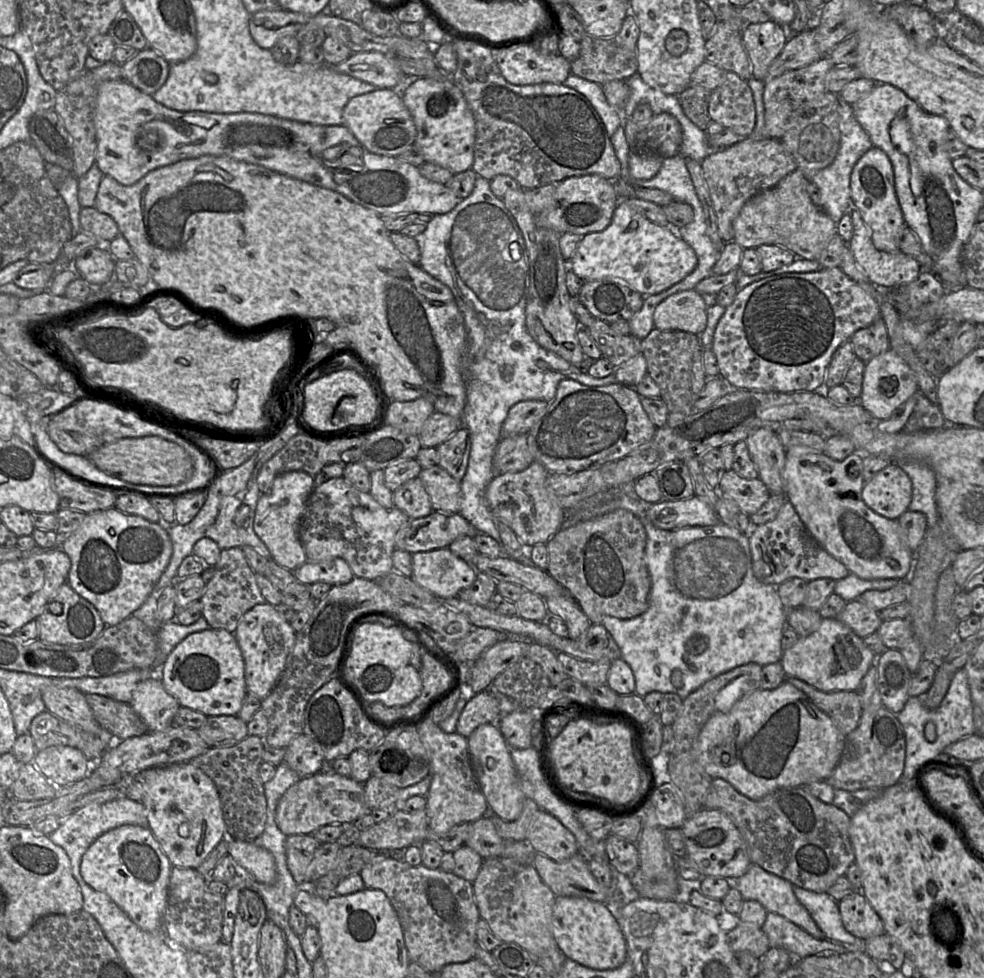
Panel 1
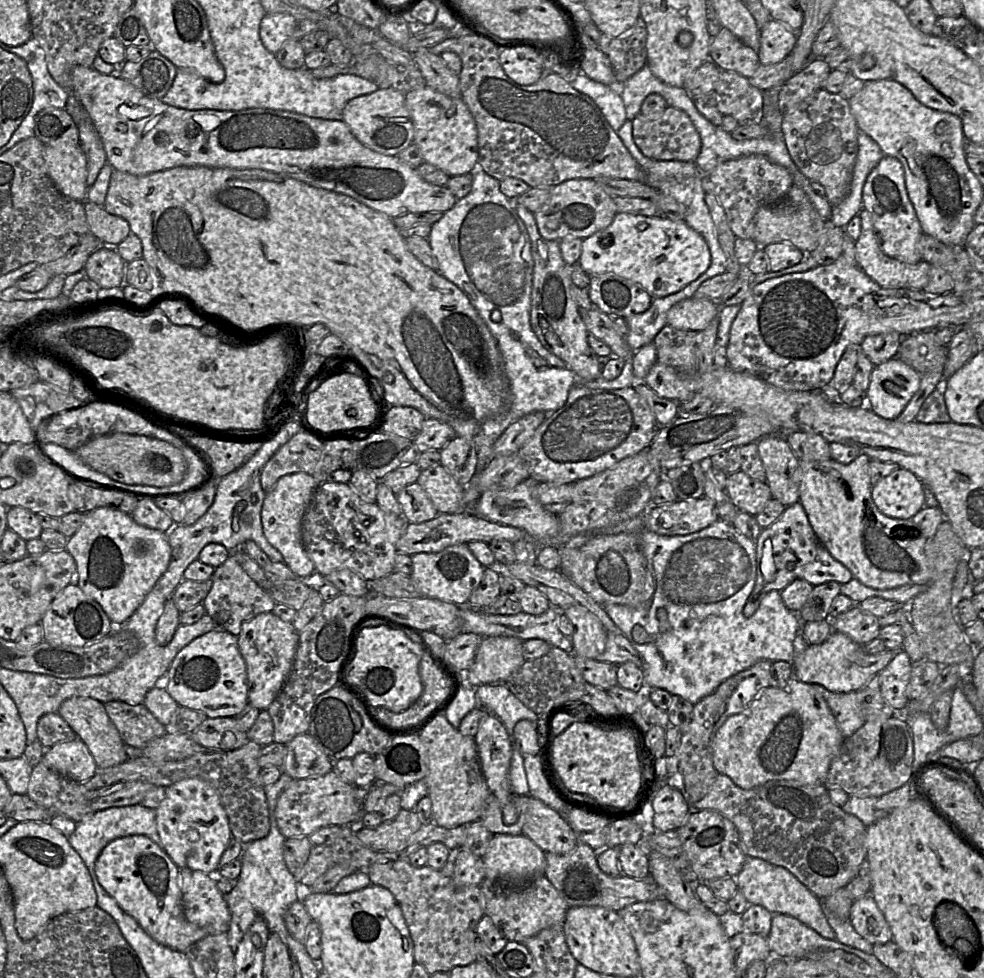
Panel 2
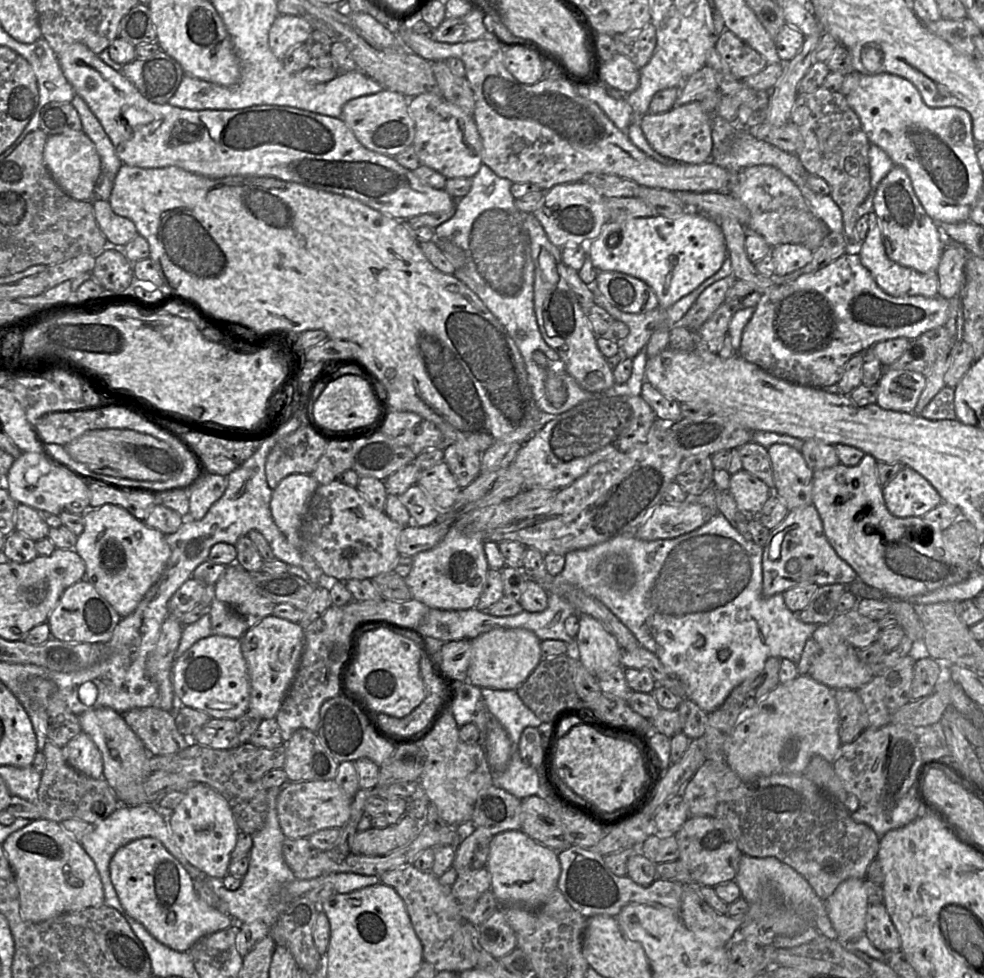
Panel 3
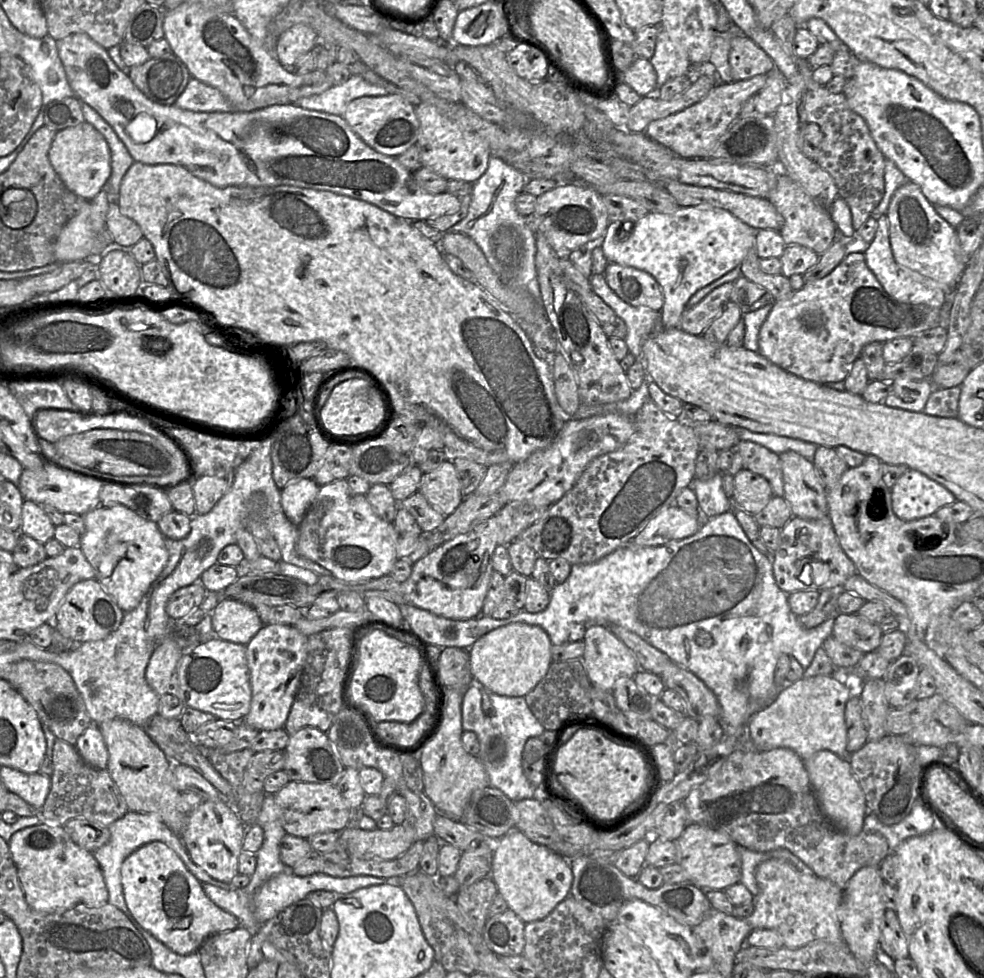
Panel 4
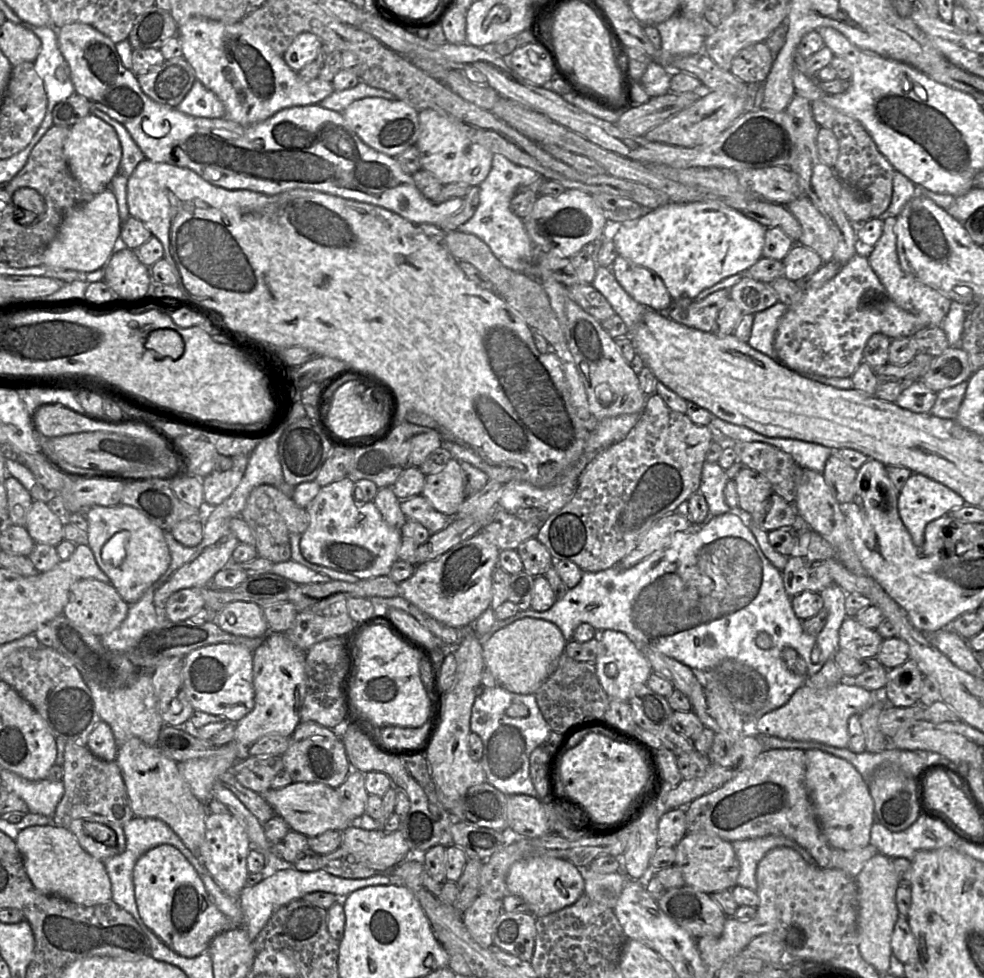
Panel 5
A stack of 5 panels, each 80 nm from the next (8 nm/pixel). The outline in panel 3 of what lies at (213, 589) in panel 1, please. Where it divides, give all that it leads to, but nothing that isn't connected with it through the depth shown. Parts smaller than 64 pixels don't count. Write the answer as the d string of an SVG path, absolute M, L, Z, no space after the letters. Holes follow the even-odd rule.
M237 563L226 566L214 587L215 599L243 616L249 628L272 615L277 605L257 591L251 573Z

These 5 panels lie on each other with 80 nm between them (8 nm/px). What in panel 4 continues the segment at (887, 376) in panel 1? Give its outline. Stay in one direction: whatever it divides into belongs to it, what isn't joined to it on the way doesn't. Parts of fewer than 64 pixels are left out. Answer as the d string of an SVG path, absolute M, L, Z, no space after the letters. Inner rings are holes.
M901 376L890 381L891 390L884 404L912 412L922 412L934 385L929 379Z

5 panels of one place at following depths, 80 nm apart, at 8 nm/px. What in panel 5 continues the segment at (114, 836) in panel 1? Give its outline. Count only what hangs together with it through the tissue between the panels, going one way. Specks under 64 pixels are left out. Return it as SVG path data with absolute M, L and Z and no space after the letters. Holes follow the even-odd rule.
M158 845L144 853L134 866L133 883L138 912L144 923L170 949L183 957L198 956L207 950L217 934L239 927L215 906L203 885L202 875L171 845Z

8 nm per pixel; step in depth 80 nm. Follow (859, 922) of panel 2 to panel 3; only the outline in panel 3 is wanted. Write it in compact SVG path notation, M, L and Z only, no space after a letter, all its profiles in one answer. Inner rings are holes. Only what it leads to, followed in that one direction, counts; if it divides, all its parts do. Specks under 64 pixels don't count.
M884 904L869 905L865 936L874 947L882 952L901 949L900 936Z

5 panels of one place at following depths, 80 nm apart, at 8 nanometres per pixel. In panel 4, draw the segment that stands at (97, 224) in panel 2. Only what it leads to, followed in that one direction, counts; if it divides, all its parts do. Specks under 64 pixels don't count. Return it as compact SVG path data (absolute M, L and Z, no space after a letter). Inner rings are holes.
M111 202L106 216L106 228L112 239L124 247L132 247L143 238L140 226L132 219L124 216L116 202Z

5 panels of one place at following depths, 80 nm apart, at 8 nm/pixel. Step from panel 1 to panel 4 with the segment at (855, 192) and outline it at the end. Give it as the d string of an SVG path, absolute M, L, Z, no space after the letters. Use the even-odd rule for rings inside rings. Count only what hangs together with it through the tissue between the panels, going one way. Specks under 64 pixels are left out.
M909 180L895 190L885 216L889 221L890 245L895 261L940 285L948 293L949 300L966 267L956 229L937 213L918 185Z

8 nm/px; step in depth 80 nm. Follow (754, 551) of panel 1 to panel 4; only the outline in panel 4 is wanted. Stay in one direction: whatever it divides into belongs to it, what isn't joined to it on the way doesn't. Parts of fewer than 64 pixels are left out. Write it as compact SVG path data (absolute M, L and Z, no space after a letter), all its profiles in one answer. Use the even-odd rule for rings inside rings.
M793 516L780 530L779 545L772 551L770 559L775 581L786 594L800 590L841 588L848 578L857 573L854 563L841 548L829 517L806 520Z

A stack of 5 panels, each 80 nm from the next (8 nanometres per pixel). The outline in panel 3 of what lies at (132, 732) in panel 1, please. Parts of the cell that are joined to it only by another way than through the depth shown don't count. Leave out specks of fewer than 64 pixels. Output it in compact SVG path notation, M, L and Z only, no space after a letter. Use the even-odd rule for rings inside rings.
M146 706L130 709L121 715L153 755L176 754L191 743L191 736L185 737L178 731L173 712L158 706Z

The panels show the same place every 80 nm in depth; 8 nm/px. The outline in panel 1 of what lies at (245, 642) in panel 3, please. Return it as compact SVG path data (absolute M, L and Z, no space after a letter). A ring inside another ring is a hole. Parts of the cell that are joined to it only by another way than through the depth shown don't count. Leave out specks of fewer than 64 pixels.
M264 603L255 605L241 617L234 635L245 664L247 692L263 700L285 670L287 658L295 644L296 632L275 606Z

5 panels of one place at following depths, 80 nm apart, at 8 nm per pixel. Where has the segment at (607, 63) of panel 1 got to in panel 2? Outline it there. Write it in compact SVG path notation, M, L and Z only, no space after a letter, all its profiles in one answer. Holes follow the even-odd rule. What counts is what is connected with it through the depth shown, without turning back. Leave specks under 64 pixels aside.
M642 20L623 36L601 36L600 49L608 56L616 81L625 83L647 65L647 29Z

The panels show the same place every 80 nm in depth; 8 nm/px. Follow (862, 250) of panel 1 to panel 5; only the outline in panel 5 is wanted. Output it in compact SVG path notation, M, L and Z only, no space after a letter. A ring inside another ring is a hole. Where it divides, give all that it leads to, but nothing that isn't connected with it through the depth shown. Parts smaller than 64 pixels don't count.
M895 217L883 219L882 234L868 253L868 262L892 300L900 308L918 316L925 323L926 327L941 327L944 318L949 312L951 300L902 269L896 248L895 222Z

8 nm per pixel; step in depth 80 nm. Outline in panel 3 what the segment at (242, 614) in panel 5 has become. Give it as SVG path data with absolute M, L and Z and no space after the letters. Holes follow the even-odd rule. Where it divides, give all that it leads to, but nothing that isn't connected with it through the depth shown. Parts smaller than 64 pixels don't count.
M214 599L209 615L214 634L241 639L249 629L245 618L222 601Z

